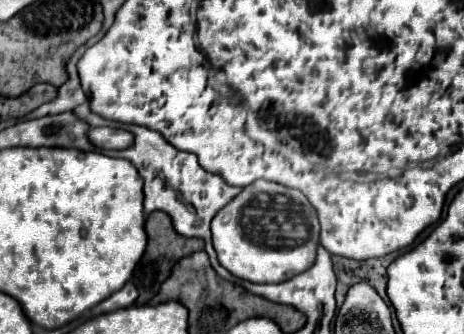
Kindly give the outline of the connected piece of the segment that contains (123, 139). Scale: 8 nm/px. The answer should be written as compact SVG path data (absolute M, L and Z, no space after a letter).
M91 127L87 131L87 137L95 147L101 149L121 149L133 143L133 135L129 131L113 129L113 127Z

